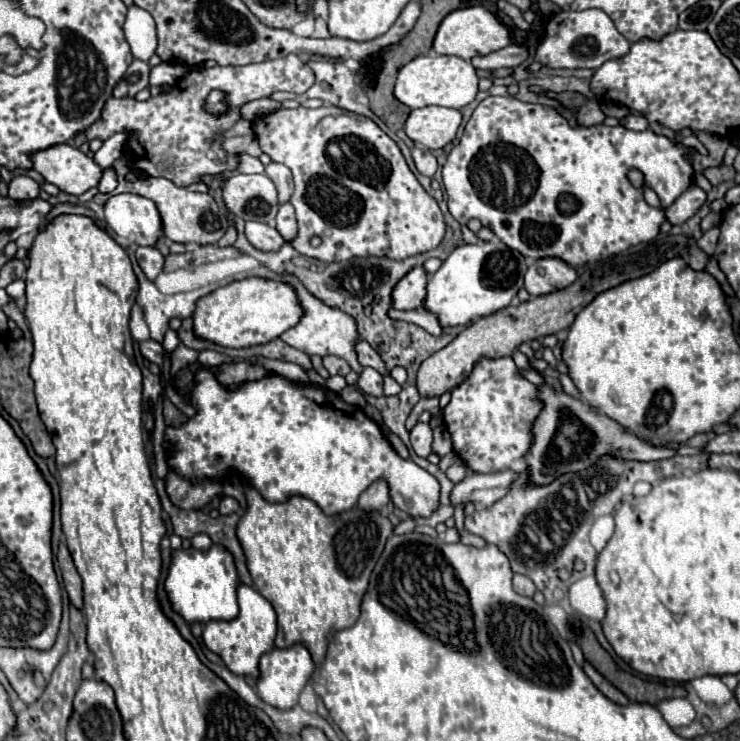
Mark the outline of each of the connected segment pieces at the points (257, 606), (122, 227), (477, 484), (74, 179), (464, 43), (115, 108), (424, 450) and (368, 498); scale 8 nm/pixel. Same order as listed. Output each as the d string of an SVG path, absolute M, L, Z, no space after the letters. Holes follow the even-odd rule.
M246 584L238 586L238 604L240 604L240 612L234 620L206 622L202 638L204 638L206 646L224 660L224 664L228 666L230 672L258 678L260 656L274 648L276 612L274 612L272 604L262 594L258 594L252 586L246 586Z
M110 194L104 202L108 226L122 238L134 236L138 246L154 246L162 236L162 222L152 200L138 194Z
M506 470L498 474L466 474L464 480L454 484L450 492L450 504L456 508L458 504L482 504L492 506L500 498L504 498L512 486L512 482L518 478L518 472Z
M56 144L46 150L38 150L30 160L34 170L40 172L46 182L76 196L98 186L102 176L102 168L72 144Z
M470 6L470 8L458 8L444 16L444 20L438 26L432 48L438 54L454 54L464 60L470 60L472 56L490 54L508 44L510 44L510 34L508 34L506 26L500 24L496 20L496 16L492 12L488 12L484 6Z
M296 54L278 60L266 60L258 64L246 66L214 66L214 68L198 68L188 72L178 80L178 84L170 86L156 98L146 102L136 102L134 98L108 98L100 118L86 130L86 138L106 140L116 132L130 132L128 148L138 158L134 166L142 170L146 176L164 176L170 178L177 186L186 187L198 182L200 174L218 176L222 172L232 172L238 164L236 156L228 156L220 148L218 132L232 128L238 120L238 106L256 98L268 98L272 92L284 90L292 94L302 94L314 84L314 72L310 72L308 64L300 60ZM210 90L222 90L228 96L230 110L222 116L210 116L202 104Z
M418 422L412 430L410 430L410 442L412 448L418 456L426 458L428 454L432 454L432 428L424 422Z
M374 482L368 490L364 490L358 498L358 508L364 510L364 512L372 512L372 510L382 510L386 504L390 502L390 496L388 496L388 488L384 482Z

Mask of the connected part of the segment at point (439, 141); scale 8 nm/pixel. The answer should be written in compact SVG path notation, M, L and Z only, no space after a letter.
M424 106L410 112L404 132L418 146L426 150L438 150L454 140L460 122L462 114L454 108Z

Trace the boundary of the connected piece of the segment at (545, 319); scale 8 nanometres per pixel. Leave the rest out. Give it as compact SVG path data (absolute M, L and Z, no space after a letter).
M662 234L640 252L620 254L608 262L598 262L594 266L586 266L582 270L582 274L578 276L578 280L574 284L570 284L568 288L562 288L558 292L550 292L550 294L544 294L538 298L530 298L530 300L522 302L520 306L506 306L486 318L472 322L448 346L434 352L430 358L426 358L420 364L418 376L416 376L416 386L418 386L420 396L440 396L444 392L450 392L472 372L472 366L482 356L494 356L494 358L510 356L524 342L540 340L548 334L556 334L564 328L570 328L576 314L586 304L590 304L596 298L596 294L600 294L612 286L618 286L630 278L638 278L638 276L644 276L646 272L652 272L658 266L658 258L660 258L660 262L664 262L672 256L682 256L682 252L686 252L688 246L690 246L690 242L686 236L668 236L668 234L664 236Z

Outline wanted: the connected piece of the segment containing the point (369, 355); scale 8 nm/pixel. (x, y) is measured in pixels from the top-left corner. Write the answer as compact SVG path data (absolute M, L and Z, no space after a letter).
M358 340L358 342L356 342L356 354L358 354L358 362L360 362L362 366L370 366L370 368L382 372L382 376L388 374L386 368L384 368L384 364L382 364L380 354L378 354L366 340Z

